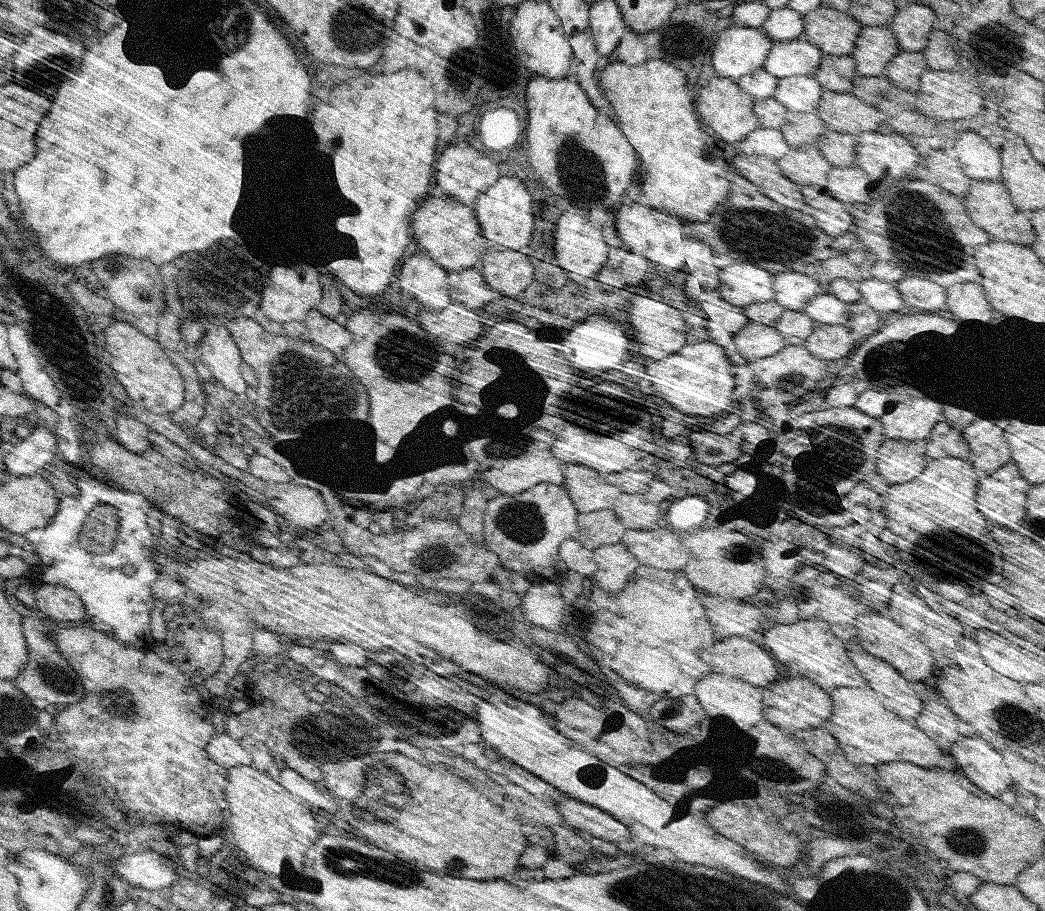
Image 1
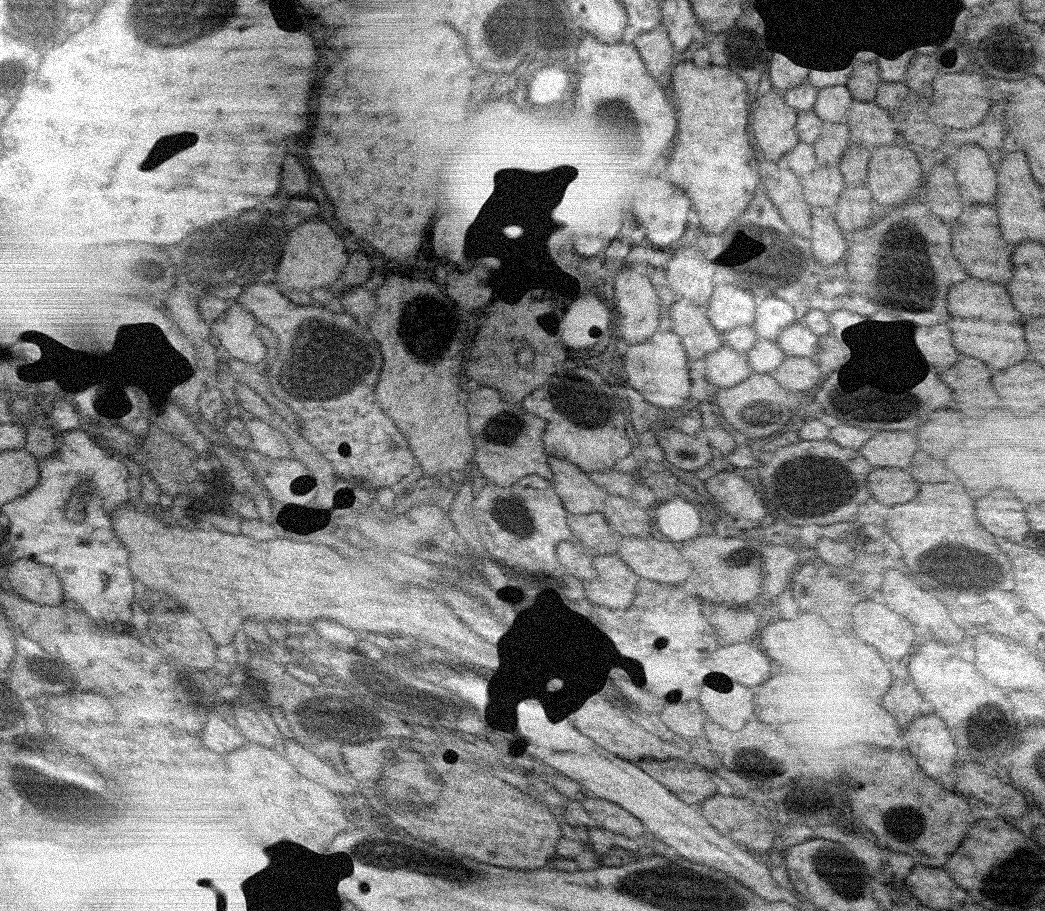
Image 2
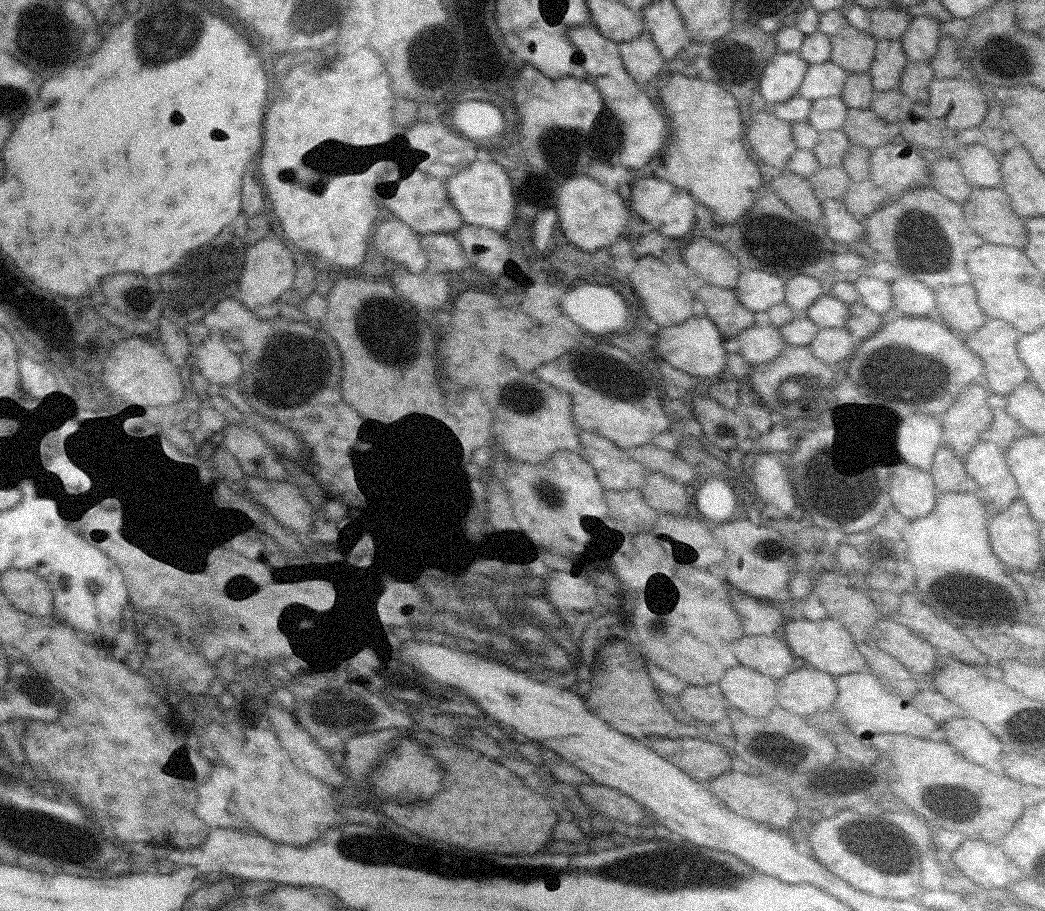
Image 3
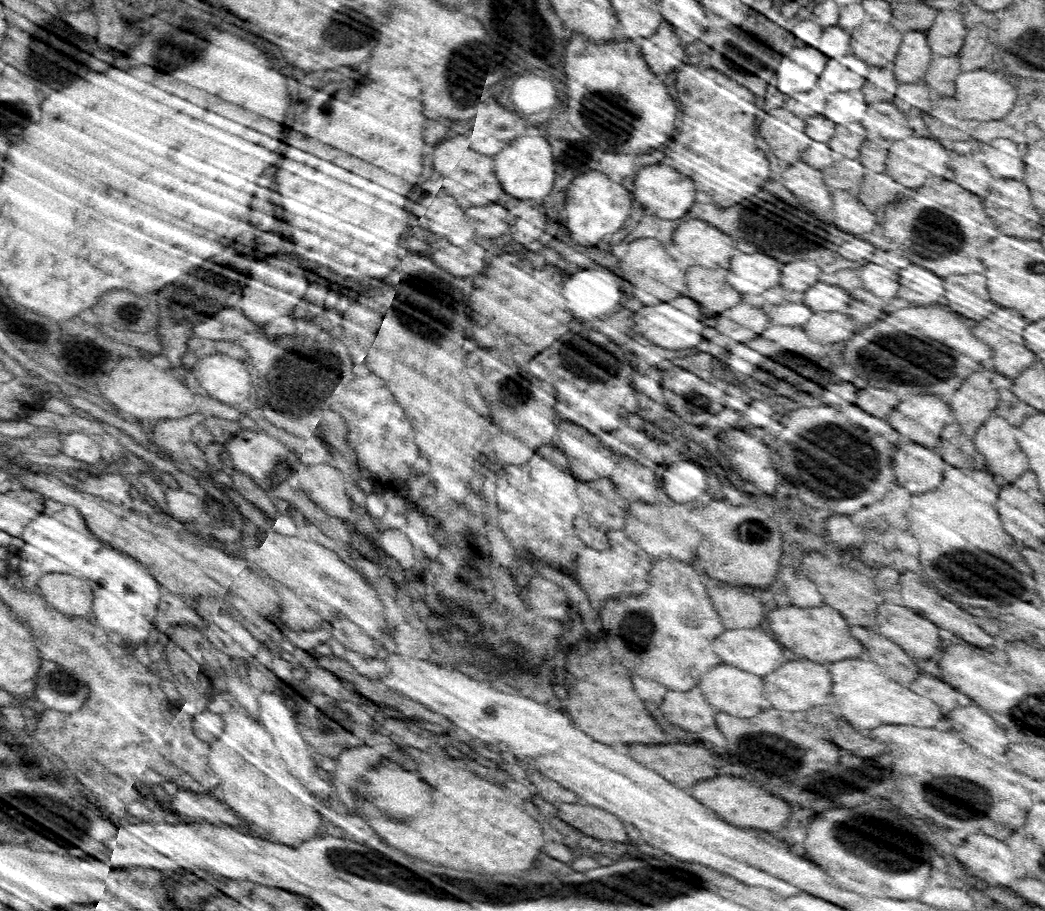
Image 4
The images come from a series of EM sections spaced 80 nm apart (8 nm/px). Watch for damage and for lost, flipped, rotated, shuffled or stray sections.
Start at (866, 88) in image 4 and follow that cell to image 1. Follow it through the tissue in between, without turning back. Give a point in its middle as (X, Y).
(835, 76)

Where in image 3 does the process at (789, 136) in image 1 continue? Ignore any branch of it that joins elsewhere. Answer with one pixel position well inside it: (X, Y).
(833, 144)

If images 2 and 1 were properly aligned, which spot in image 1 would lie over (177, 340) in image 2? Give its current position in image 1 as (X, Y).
(167, 373)

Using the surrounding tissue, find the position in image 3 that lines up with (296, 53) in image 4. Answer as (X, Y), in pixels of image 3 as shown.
(269, 43)

